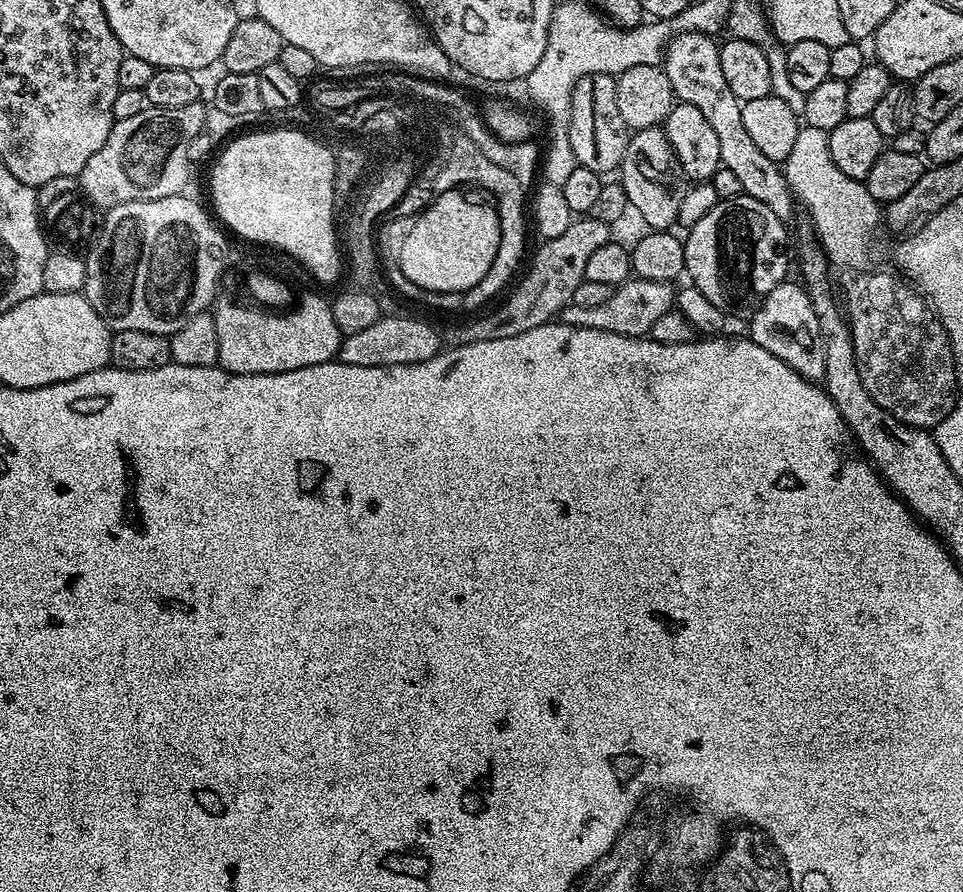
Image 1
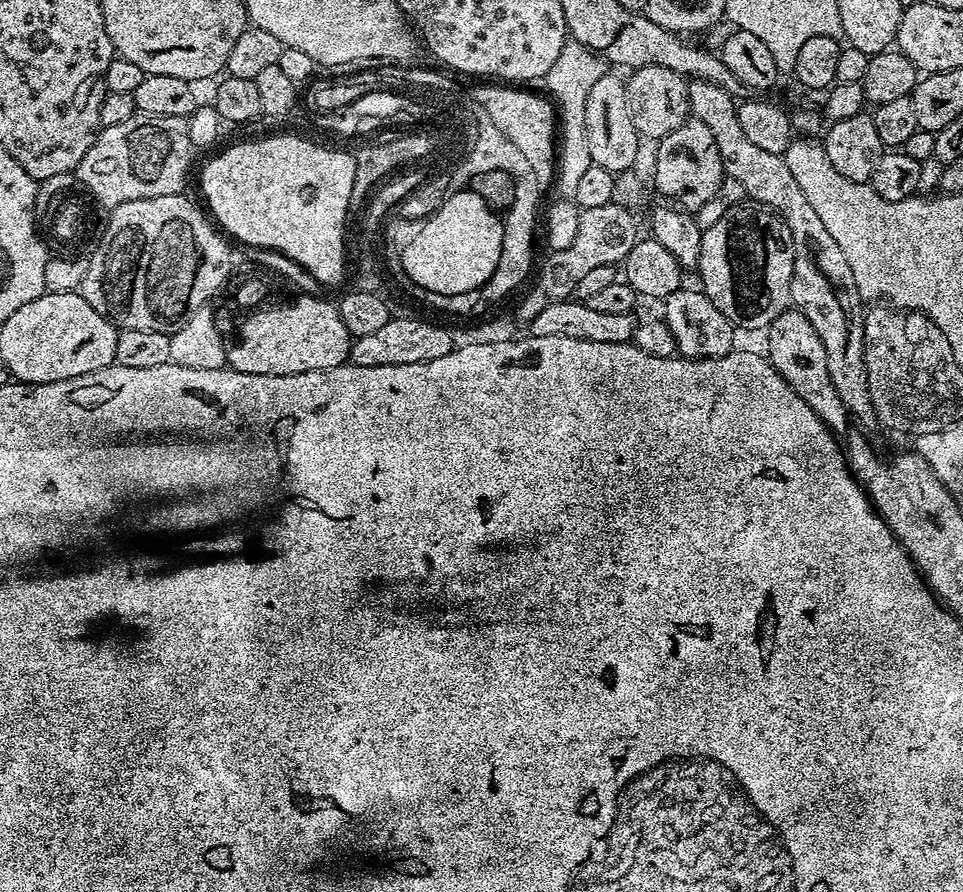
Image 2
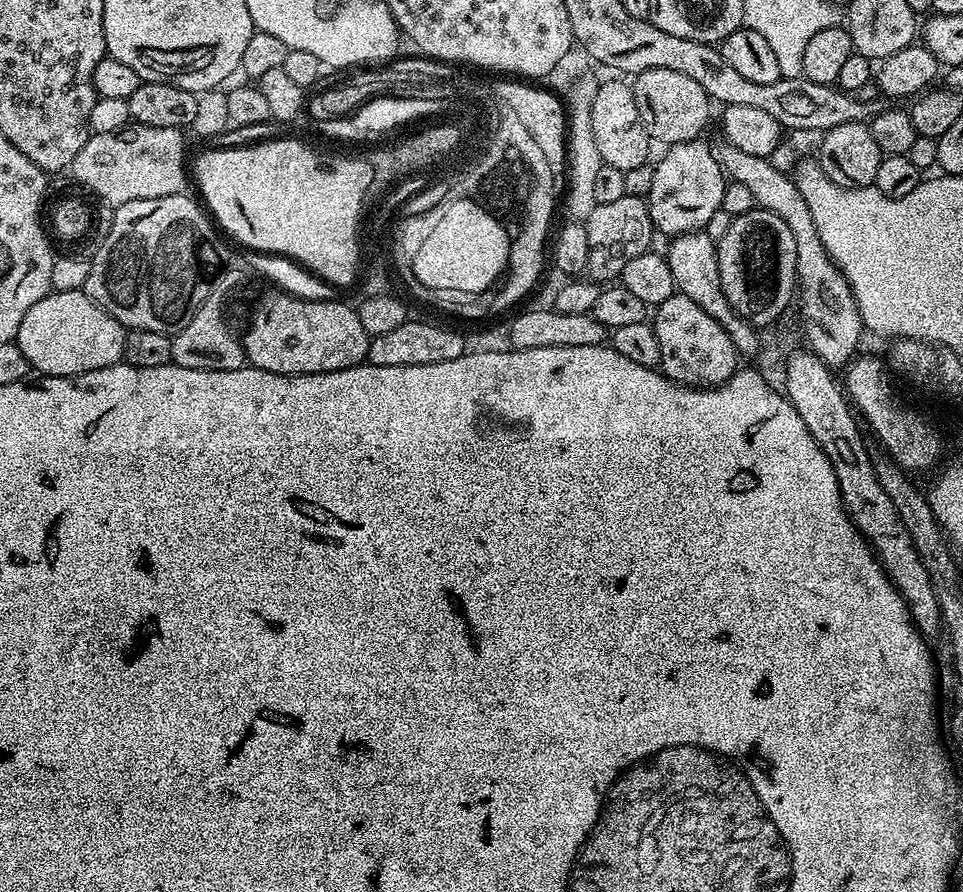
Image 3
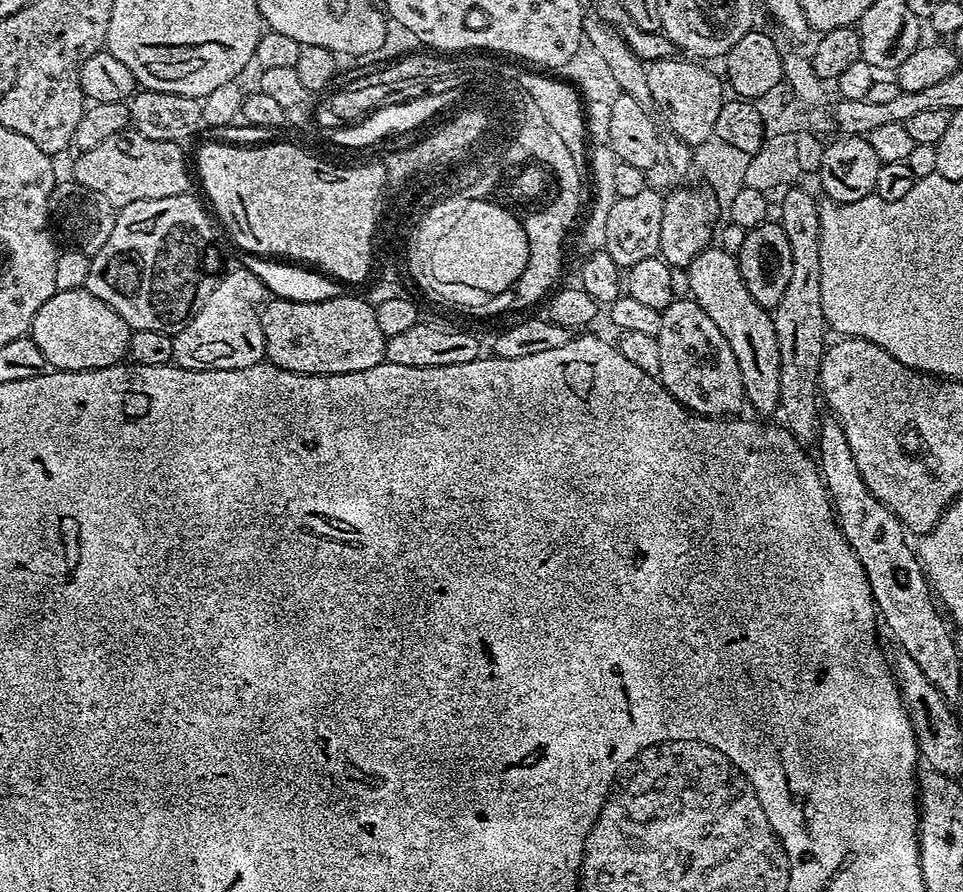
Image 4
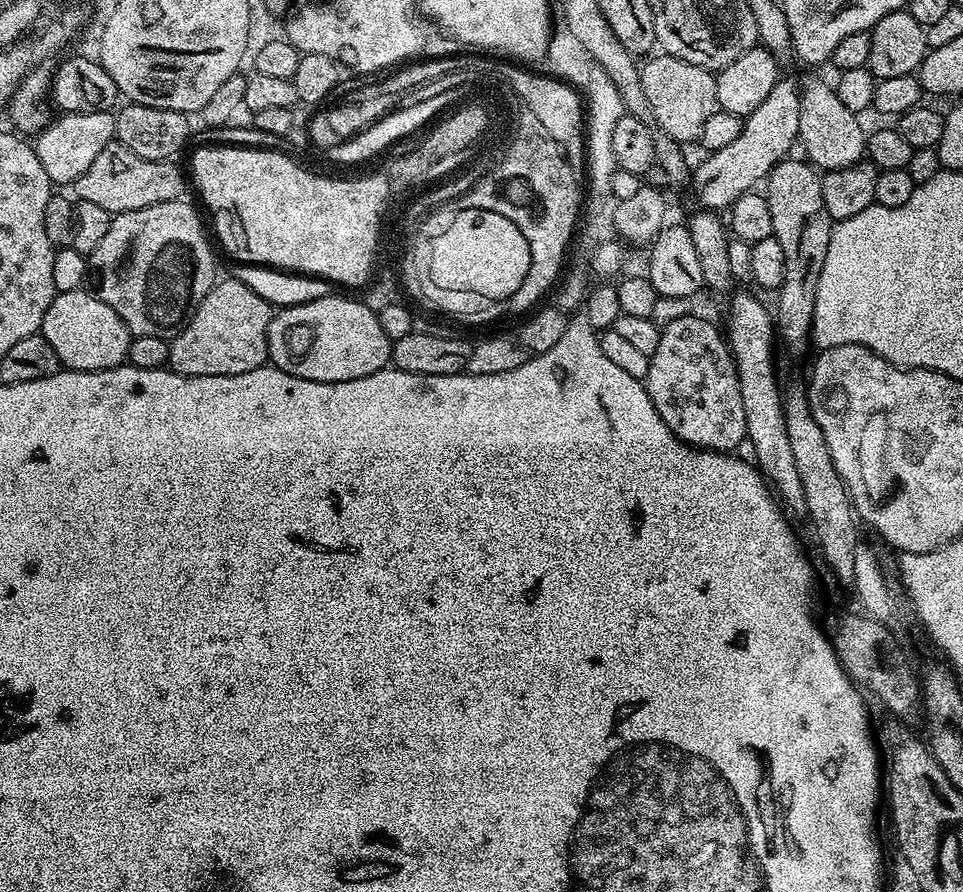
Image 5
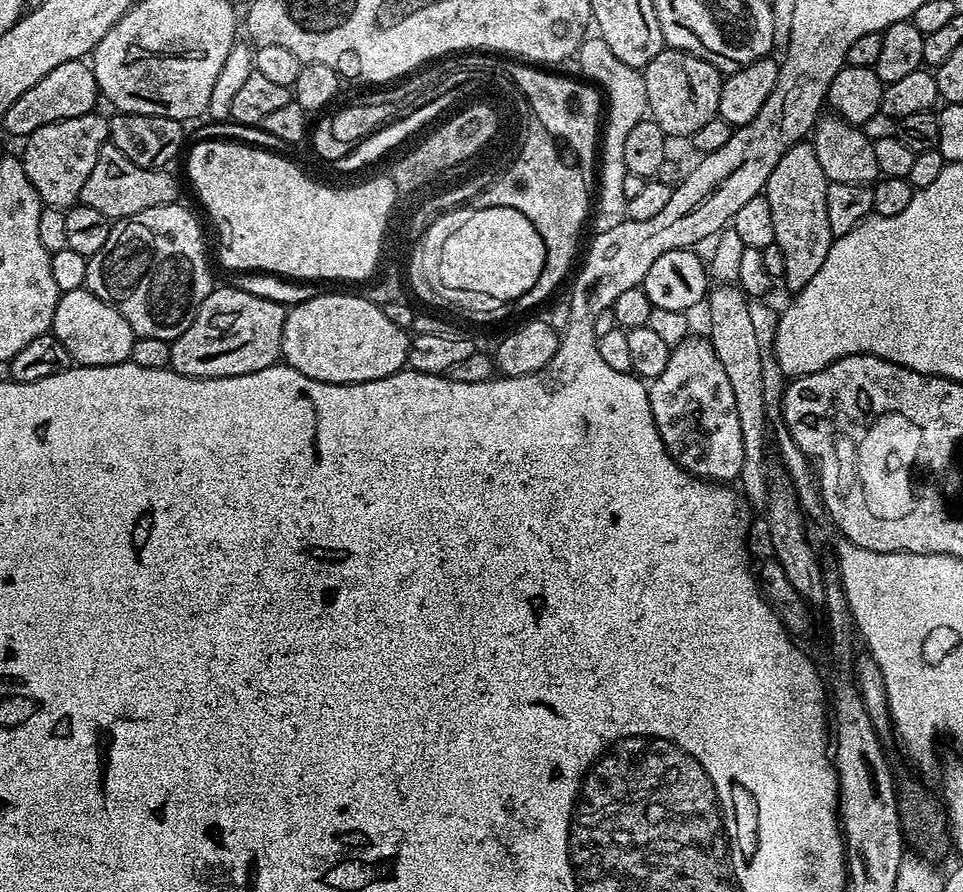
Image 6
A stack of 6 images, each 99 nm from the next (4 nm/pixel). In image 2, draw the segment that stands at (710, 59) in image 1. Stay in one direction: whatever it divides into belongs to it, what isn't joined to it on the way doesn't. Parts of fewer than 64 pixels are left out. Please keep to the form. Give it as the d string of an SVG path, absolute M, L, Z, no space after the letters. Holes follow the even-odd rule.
M691 81L688 86L688 106L689 113L710 129L710 134L718 146L719 156L722 158L724 175L735 178L737 182L746 190L748 200L757 204L763 204L772 212L777 212L786 222L790 230L790 238L794 242L794 274L790 282L790 294L795 311L802 313L818 330L818 338L822 338L822 346L826 346L826 370L830 370L830 382L834 382L834 390L838 398L842 398L844 408L849 417L854 421L855 427L865 434L872 434L875 428L879 429L881 423L876 417L874 402L870 402L870 390L866 382L866 350L864 349L864 314L866 311L866 301L860 297L857 284L854 283L854 274L850 271L850 262L846 262L846 254L834 242L822 218L818 218L814 206L802 194L794 174L790 174L790 166L786 166L783 157L769 154L766 150L754 146L742 128L738 124L736 116L735 99L721 87L714 86L713 83L704 81Z

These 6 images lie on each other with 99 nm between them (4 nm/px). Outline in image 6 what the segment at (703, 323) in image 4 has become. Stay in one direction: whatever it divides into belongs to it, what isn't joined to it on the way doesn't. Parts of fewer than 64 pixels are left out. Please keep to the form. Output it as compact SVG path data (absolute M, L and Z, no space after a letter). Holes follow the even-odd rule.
M690 336L673 345L666 368L649 385L648 397L663 446L680 468L715 483L729 483L739 477L745 451L734 390L705 337Z

